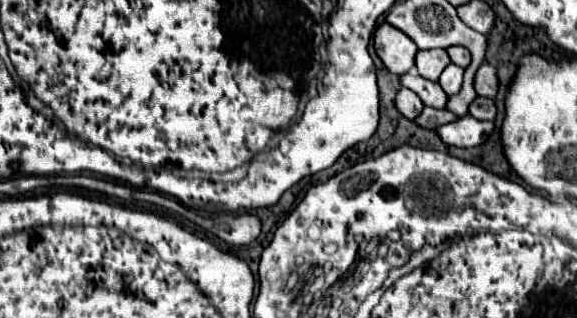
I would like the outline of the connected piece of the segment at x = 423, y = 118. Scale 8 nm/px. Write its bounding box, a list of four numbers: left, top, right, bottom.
[415,107,457,129]

